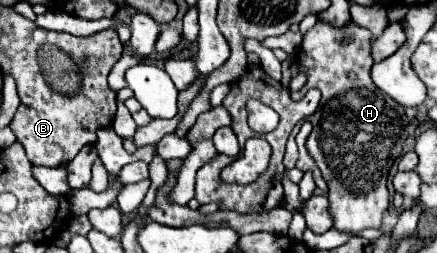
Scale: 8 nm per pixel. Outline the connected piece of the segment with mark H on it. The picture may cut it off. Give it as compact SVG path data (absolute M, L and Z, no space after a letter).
M319 20L305 32L297 52L301 72L307 72L309 82L299 92L291 92L293 100L301 100L305 90L321 90L319 108L309 118L315 130L307 140L307 150L329 186L327 196L335 228L345 232L381 228L381 214L389 206L387 176L393 162L401 156L401 140L405 142L409 136L409 120L403 106L385 96L369 76L373 66L371 40L373 34L355 22L337 30L329 22Z

